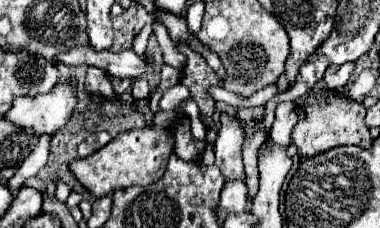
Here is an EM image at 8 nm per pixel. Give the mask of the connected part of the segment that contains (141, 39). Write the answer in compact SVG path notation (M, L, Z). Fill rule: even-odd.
M146 25L143 27L141 32L135 37L134 44L133 44L133 50L141 57L144 57L147 44L148 44L148 38L153 33L152 25Z

